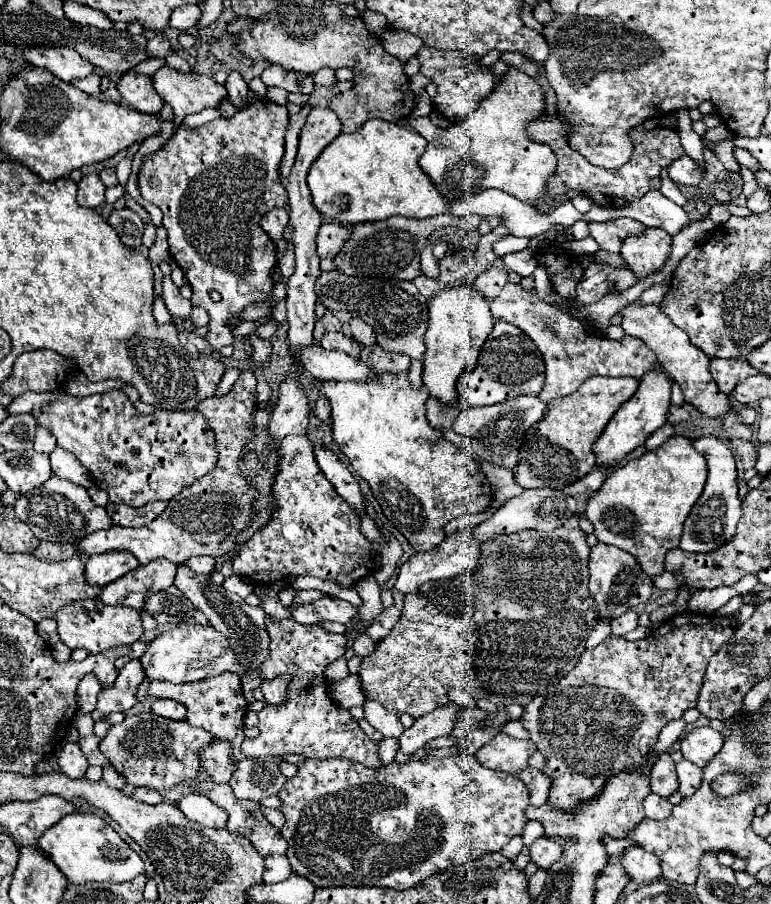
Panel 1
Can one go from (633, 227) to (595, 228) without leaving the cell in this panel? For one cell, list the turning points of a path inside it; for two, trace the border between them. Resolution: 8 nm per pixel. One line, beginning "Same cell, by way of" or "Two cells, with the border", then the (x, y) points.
Same cell, by way of (598, 231)

